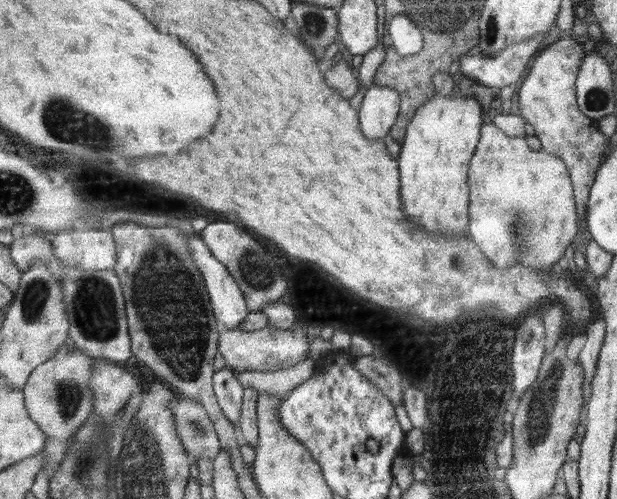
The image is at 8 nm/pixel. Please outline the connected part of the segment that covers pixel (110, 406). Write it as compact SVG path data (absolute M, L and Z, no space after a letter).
M106 359L95 361L91 390L95 390L95 413L99 417L111 417L125 408L129 398L137 392L143 393L143 384L135 373L119 368Z

